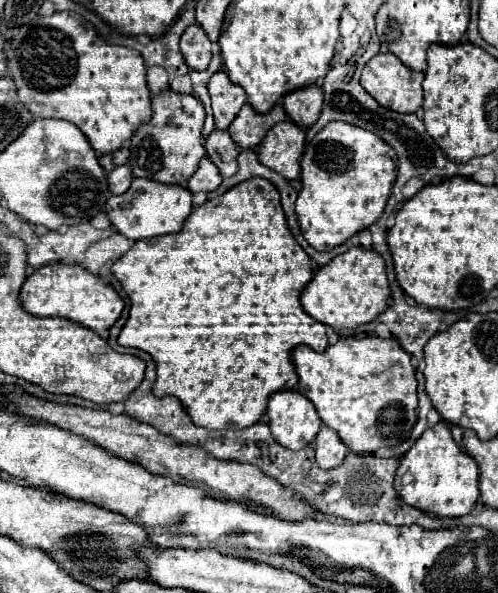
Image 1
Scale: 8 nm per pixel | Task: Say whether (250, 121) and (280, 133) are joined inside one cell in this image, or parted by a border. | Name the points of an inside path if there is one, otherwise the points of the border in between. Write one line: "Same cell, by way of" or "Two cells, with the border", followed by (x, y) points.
Two cells, with the border (256, 149), (261, 140), (266, 136), (267, 130), (270, 130), (275, 124), (288, 119)

